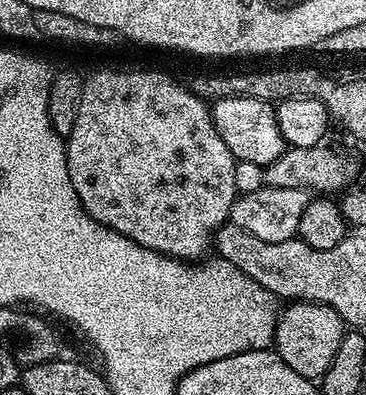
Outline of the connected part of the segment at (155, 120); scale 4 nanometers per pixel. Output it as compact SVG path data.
M101 69L98 73L88 74L82 102L75 117L75 125L71 128L65 141L67 155L67 171L71 175L71 183L75 187L75 195L79 195L79 203L85 208L85 213L91 215L100 225L106 225L119 235L139 243L145 249L154 249L165 257L175 257L190 263L204 258L213 245L213 235L220 225L229 221L229 212L233 202L239 196L237 190L238 162L233 153L223 143L219 131L213 122L213 110L202 97L197 97L188 84L180 85L173 77L160 73L157 69Z

